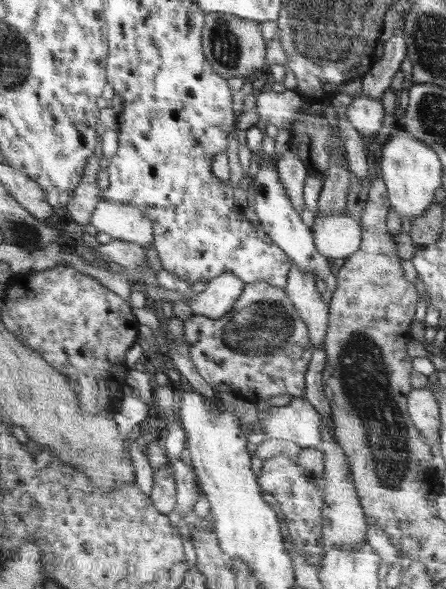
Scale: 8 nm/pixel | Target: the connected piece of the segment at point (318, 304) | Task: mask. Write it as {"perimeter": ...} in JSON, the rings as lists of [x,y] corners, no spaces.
{"perimeter":[[[291,264],[285,290],[294,302],[299,316],[303,318],[310,330],[312,345],[322,348],[326,337],[326,327],[329,327],[329,305],[322,303],[322,297],[314,285],[314,276],[312,272],[301,272],[296,264]]]}

